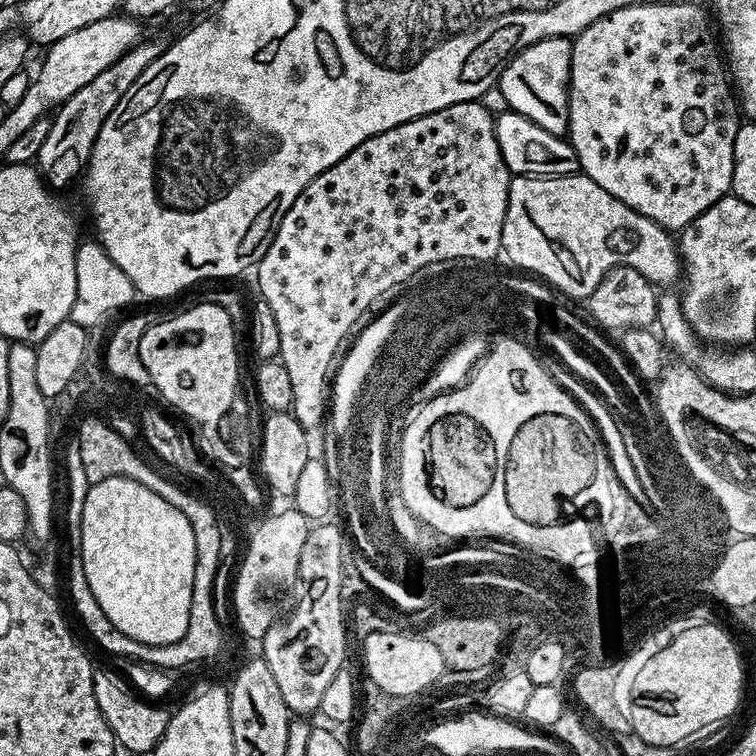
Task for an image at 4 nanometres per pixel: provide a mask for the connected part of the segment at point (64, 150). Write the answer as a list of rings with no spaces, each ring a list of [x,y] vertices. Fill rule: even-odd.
[[[147,40],[136,44],[126,54],[122,54],[122,58],[118,58],[118,62],[102,70],[102,74],[98,74],[94,82],[86,82],[82,90],[75,92],[69,100],[65,100],[55,109],[51,117],[50,134],[46,134],[46,142],[42,142],[42,150],[38,150],[34,161],[35,167],[49,189],[64,188],[76,175],[77,179],[85,171],[92,147],[98,138],[98,130],[102,130],[102,122],[106,122],[110,110],[118,106],[122,94],[126,94],[126,90],[134,86],[138,74],[142,74],[142,70],[146,70],[150,62],[160,57],[161,45],[158,46],[154,41]]]

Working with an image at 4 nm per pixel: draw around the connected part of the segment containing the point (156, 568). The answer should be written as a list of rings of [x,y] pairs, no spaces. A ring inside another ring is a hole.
[[[121,476],[106,478],[104,482],[88,485],[78,539],[78,553],[90,591],[115,631],[137,644],[152,644],[156,648],[175,646],[184,638],[190,622],[196,543],[192,524],[182,510],[170,506],[166,498],[140,482]]]

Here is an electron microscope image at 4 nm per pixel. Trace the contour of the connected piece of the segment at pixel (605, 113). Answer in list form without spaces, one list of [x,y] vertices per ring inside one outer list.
[[[634,2],[598,18],[572,40],[566,136],[578,154],[580,172],[638,214],[669,230],[683,230],[711,204],[729,195],[734,138],[742,123],[713,21],[701,8],[696,4]]]

